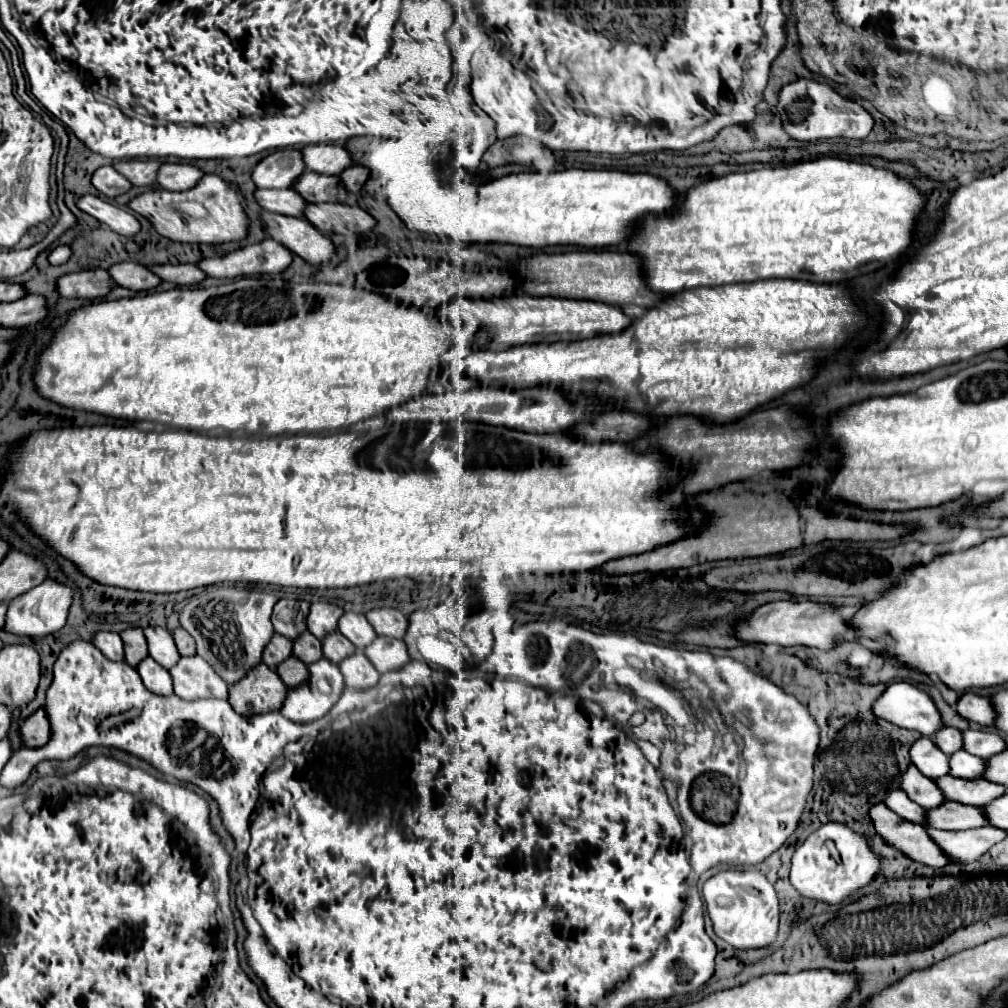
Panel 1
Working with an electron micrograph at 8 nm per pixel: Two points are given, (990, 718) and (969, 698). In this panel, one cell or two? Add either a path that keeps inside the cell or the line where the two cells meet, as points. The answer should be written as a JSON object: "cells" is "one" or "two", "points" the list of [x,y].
{"cells":"one","points":[[977,707]]}

